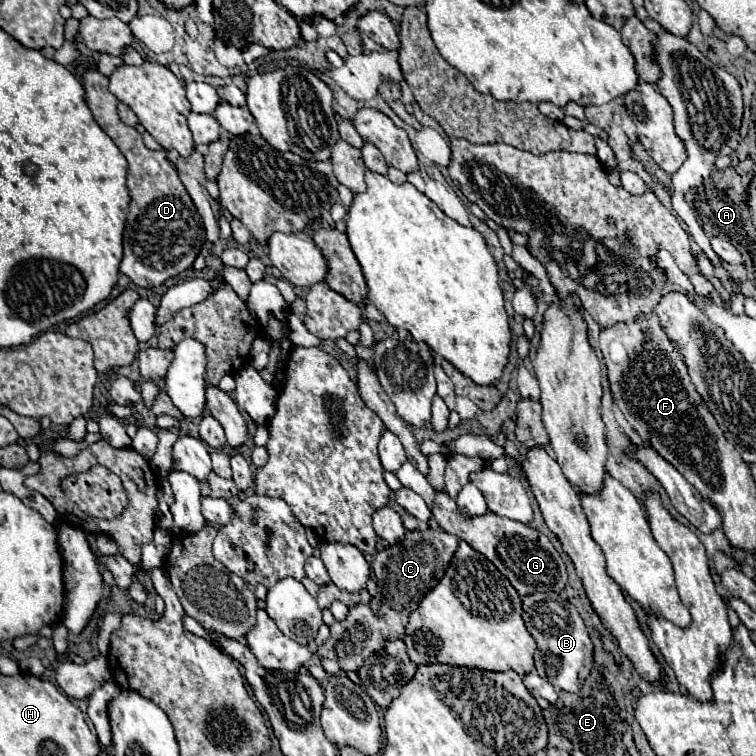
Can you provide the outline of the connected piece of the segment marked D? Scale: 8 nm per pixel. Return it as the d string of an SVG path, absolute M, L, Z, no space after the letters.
M86 70L82 74L84 80L84 100L88 104L88 108L92 110L94 120L98 122L98 126L114 140L114 144L120 148L120 152L124 154L124 158L128 160L128 190L130 190L130 212L126 218L126 230L124 230L124 258L120 264L120 272L126 274L136 286L140 288L158 288L162 286L168 278L182 274L186 268L192 266L192 262L196 260L198 252L202 250L204 242L206 242L206 232L204 232L204 224L202 218L196 210L196 206L192 204L184 184L178 178L176 168L166 160L166 152L164 150L148 150L142 142L142 136L136 128L130 128L126 124L120 122L118 114L116 114L116 104L118 98L114 94L110 94L108 90L108 78L104 74L100 74L98 70Z

